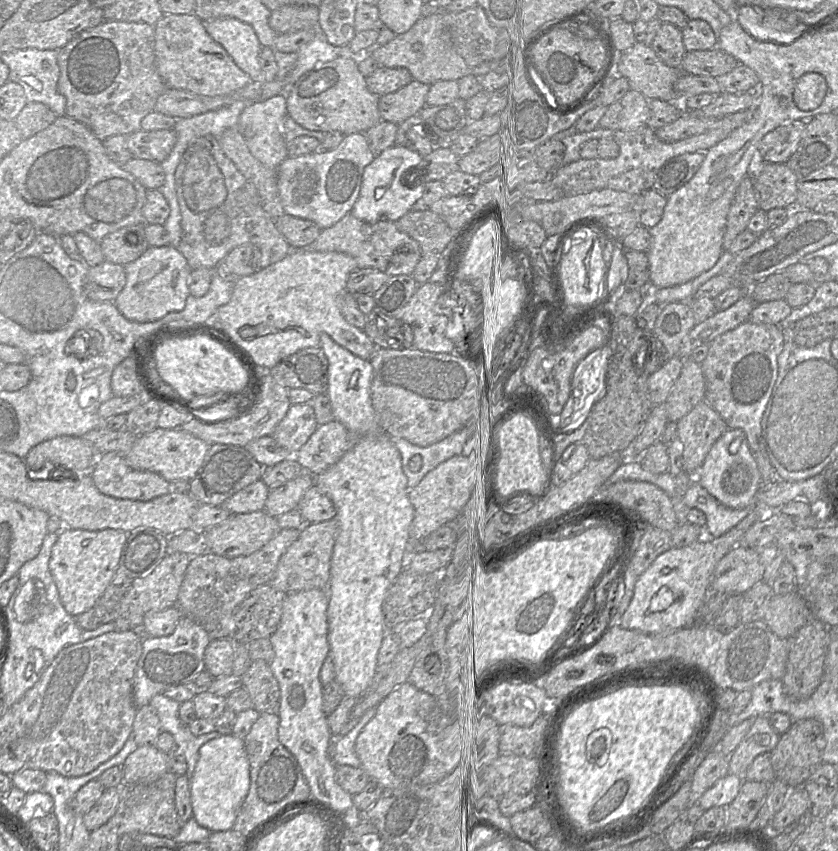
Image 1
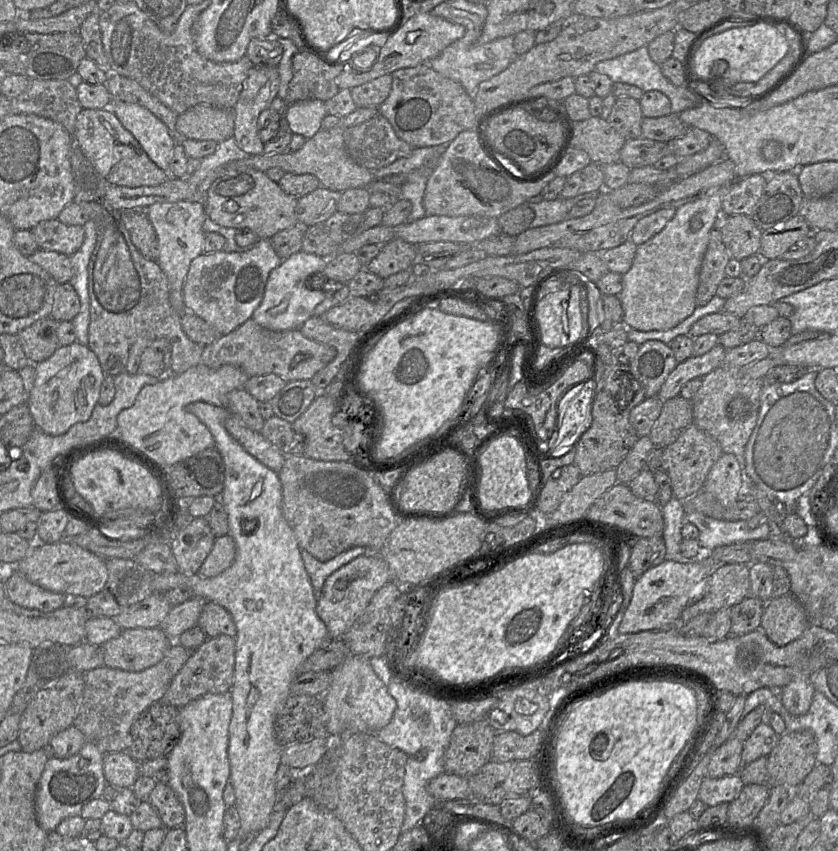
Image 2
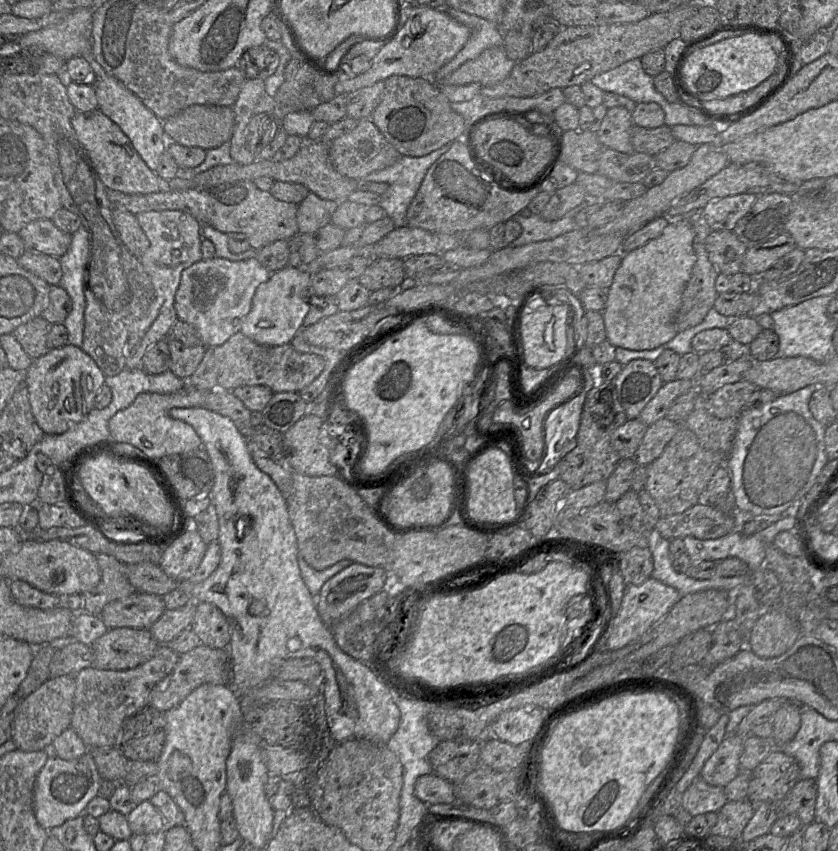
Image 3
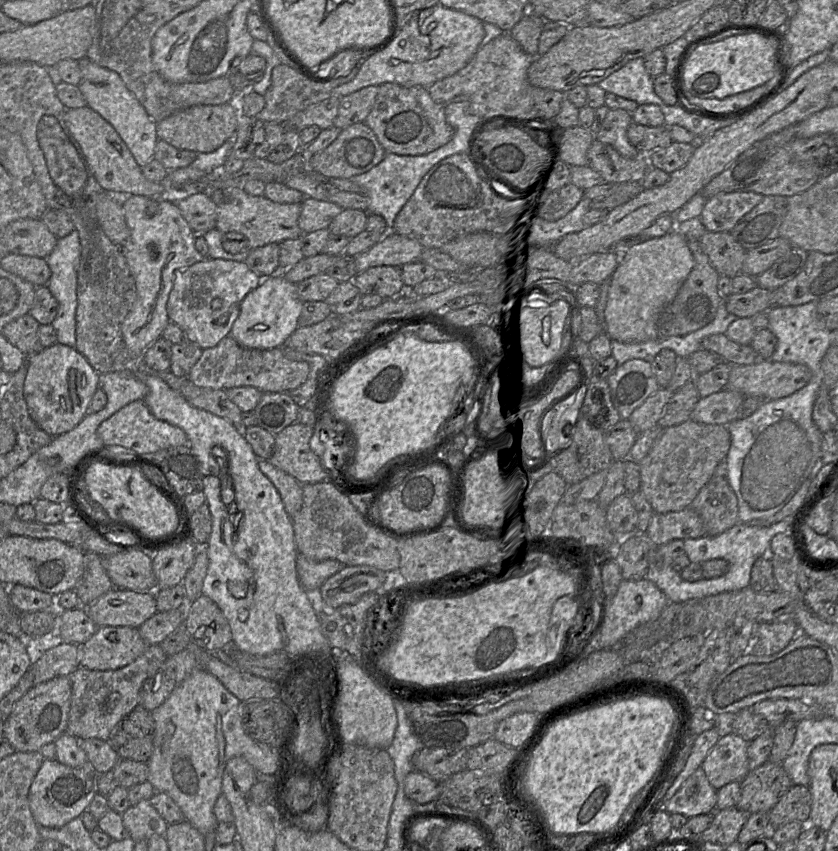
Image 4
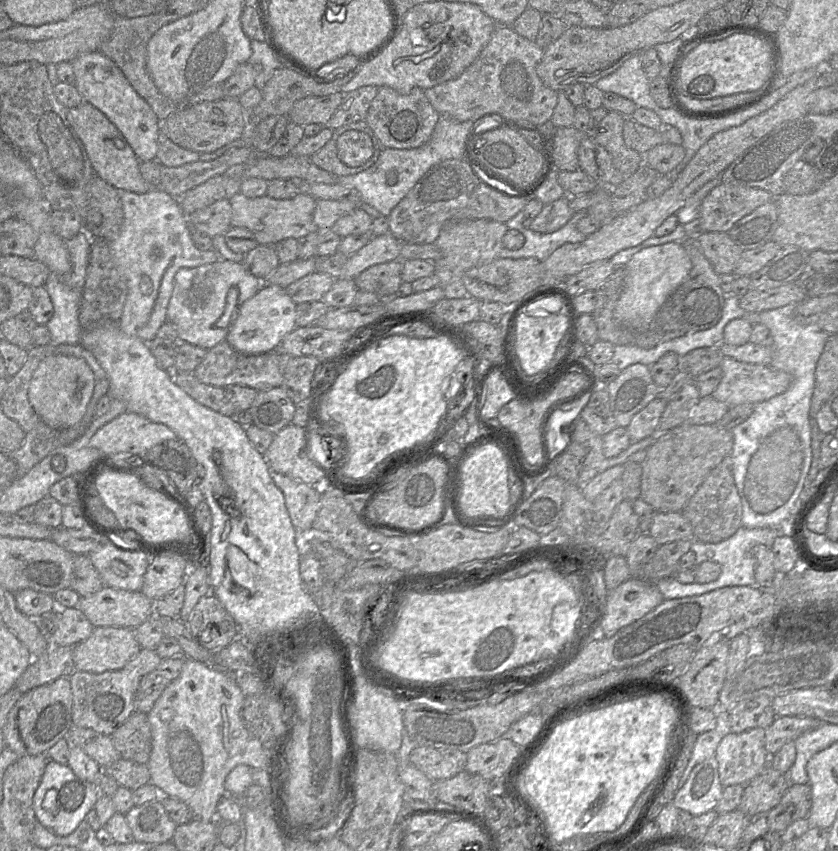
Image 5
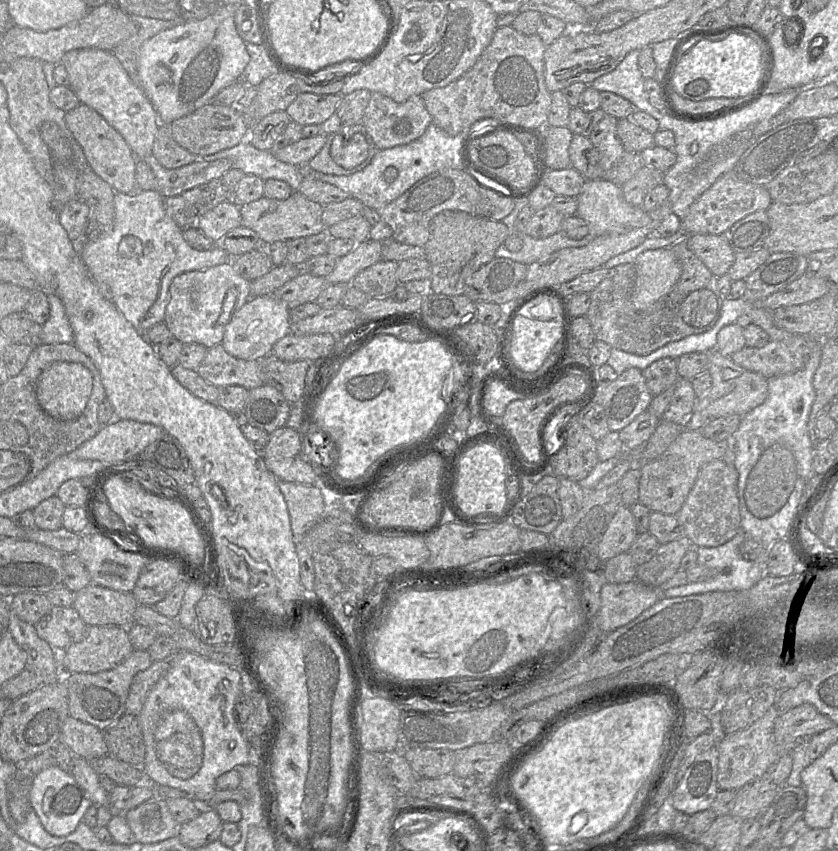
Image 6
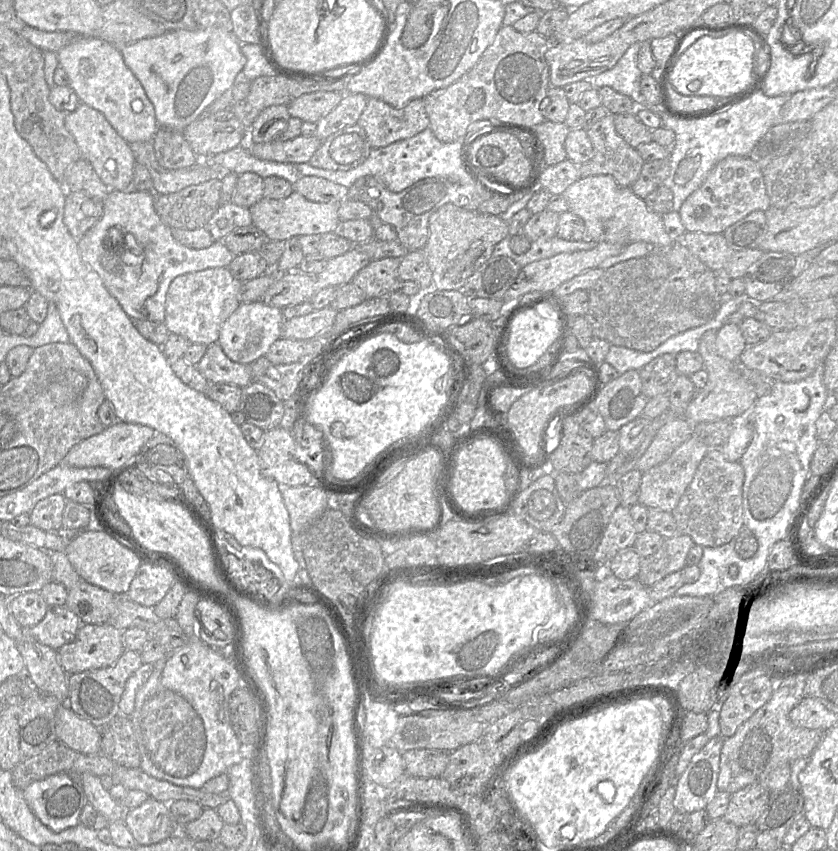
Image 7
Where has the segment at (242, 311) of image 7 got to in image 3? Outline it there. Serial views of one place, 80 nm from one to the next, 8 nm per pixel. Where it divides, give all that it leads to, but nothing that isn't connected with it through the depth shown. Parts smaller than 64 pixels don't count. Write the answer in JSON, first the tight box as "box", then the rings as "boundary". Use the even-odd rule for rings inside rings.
{"box":[240,265,311,346],"boundary":[[[287,265],[271,273],[270,277],[257,287],[251,309],[242,319],[240,332],[261,345],[279,346],[290,343],[303,328],[303,321],[309,311],[309,298],[311,296],[311,274],[307,271]]]}

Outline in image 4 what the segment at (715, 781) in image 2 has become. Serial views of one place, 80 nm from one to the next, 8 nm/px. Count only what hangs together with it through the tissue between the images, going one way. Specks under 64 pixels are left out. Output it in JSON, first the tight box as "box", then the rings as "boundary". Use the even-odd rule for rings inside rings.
{"box":[664,767,717,818],"boundary":[[[699,767],[667,802],[664,810],[692,818],[712,814],[716,807],[717,790],[710,784],[703,768]]]}

